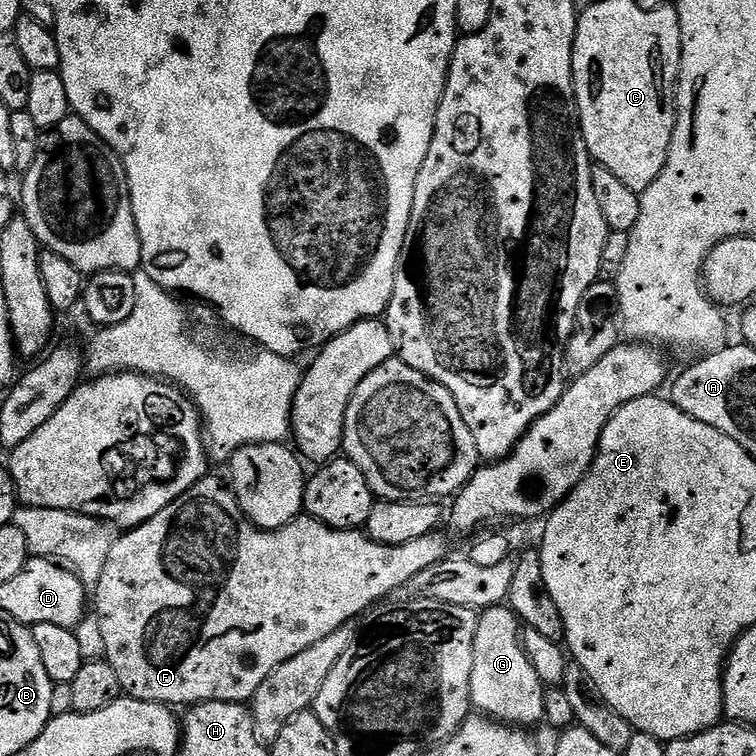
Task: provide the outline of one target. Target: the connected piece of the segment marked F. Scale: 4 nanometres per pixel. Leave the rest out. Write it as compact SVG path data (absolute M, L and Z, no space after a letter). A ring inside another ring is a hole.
M209 474L203 480L199 480L186 494L182 494L166 510L154 514L145 524L137 528L125 531L116 536L116 542L110 550L110 558L106 558L106 566L102 568L102 578L96 583L94 595L96 595L95 619L102 626L102 638L106 642L103 659L114 666L114 674L118 674L120 691L125 697L133 700L145 700L151 704L163 704L165 706L191 706L193 704L205 704L206 702L226 702L227 704L244 704L251 701L253 694L282 666L282 662L290 662L294 654L302 654L314 642L326 638L326 634L334 634L342 626L352 624L355 616L363 617L369 610L375 609L379 600L388 600L398 586L406 586L414 574L422 574L422 570L430 570L440 560L449 555L448 544L440 537L439 531L426 534L422 538L414 538L414 542L402 542L402 546L390 546L368 537L367 531L336 530L327 528L322 522L318 522L313 516L301 514L273 532L265 532L250 523L244 516L244 511L238 506L236 495L231 487L220 480L215 480L215 475ZM236 532L236 557L232 560L232 535Z

